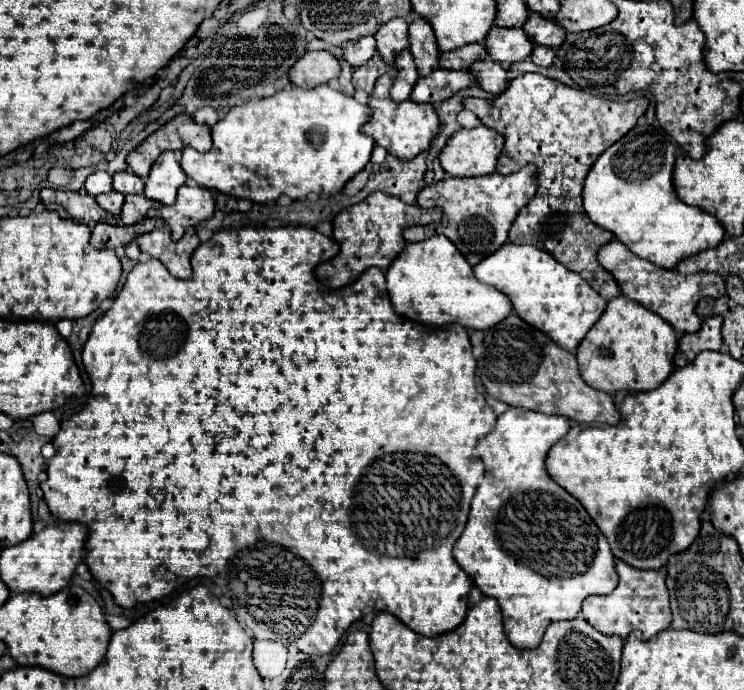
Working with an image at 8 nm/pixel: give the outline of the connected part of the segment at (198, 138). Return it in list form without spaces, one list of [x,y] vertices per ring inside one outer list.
[[[181,113],[171,121],[179,121],[179,149],[185,145],[195,147],[197,151],[209,151],[211,147],[211,129],[207,125],[195,123],[189,115]]]

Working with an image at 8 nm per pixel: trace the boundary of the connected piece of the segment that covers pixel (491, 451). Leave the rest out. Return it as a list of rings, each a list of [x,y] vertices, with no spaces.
[[[509,407],[499,415],[495,429],[477,443],[477,455],[485,463],[485,481],[473,497],[471,515],[463,535],[455,543],[453,557],[485,595],[499,601],[505,633],[517,649],[537,647],[549,623],[575,619],[585,597],[613,593],[619,583],[609,541],[593,525],[585,507],[557,485],[545,469],[547,451],[565,437],[569,427],[571,421],[567,417]]]

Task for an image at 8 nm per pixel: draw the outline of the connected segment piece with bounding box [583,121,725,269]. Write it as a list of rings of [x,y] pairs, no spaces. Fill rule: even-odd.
[[[641,121],[599,155],[583,185],[583,207],[591,221],[615,233],[635,255],[665,269],[673,269],[681,259],[719,245],[725,237],[725,229],[713,215],[689,207],[677,197],[673,187],[675,151],[673,139],[661,127]]]

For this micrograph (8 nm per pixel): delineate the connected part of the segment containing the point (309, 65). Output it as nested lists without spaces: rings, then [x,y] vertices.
[[[307,51],[289,71],[293,85],[303,89],[313,89],[327,83],[333,77],[339,77],[341,63],[329,51]]]

